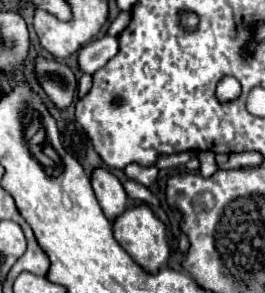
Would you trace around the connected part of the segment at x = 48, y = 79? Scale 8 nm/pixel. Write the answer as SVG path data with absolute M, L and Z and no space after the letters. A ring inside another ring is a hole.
M40 58L36 62L36 70L38 70L38 80L42 88L46 90L48 98L58 108L70 106L76 96L76 86L78 86L74 72L66 64L60 64L52 58Z

